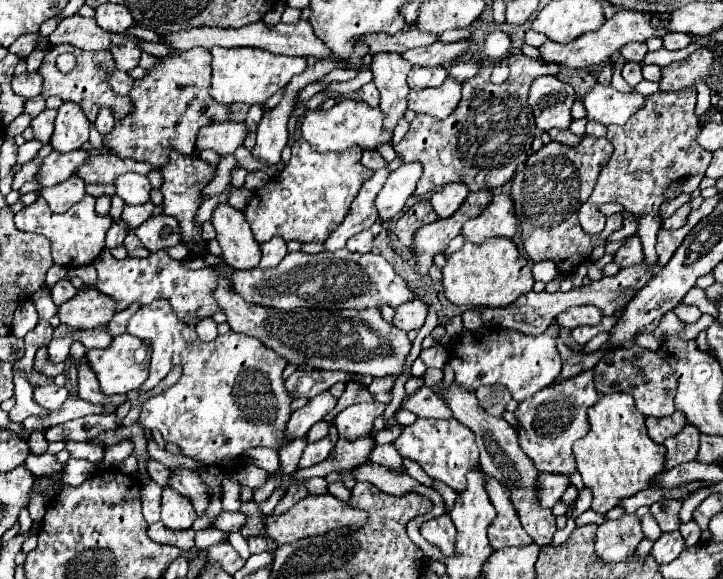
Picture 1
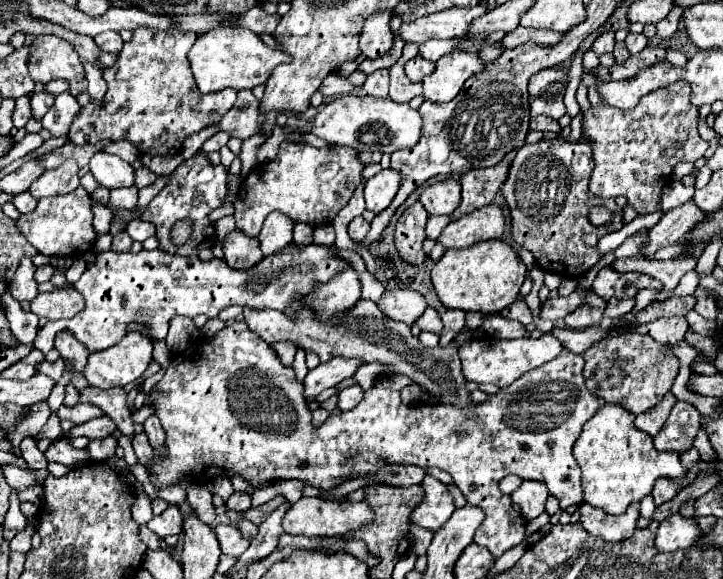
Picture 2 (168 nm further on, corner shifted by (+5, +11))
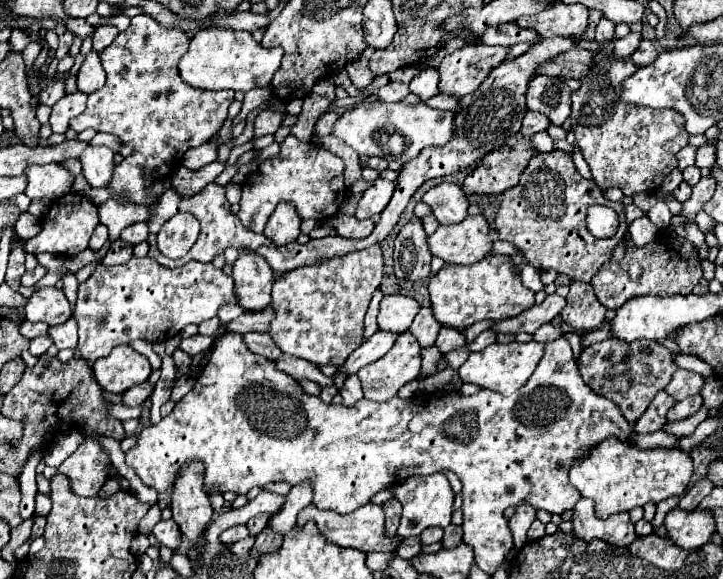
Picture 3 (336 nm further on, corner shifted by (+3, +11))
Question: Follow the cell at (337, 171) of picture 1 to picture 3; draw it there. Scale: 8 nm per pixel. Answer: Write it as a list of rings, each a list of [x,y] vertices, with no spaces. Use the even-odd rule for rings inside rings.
[[[294,135],[282,141],[280,153],[274,159],[264,161],[242,185],[242,199],[238,219],[254,233],[262,233],[268,217],[280,201],[290,201],[302,219],[326,221],[334,217],[340,205],[348,199],[348,187],[344,185],[344,161],[312,143],[302,143]]]

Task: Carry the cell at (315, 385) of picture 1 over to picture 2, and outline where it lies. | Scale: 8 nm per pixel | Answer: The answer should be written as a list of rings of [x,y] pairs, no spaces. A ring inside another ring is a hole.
[[[282,341],[282,343],[272,343],[270,347],[276,351],[278,359],[280,359],[284,365],[292,365],[292,361],[294,361],[294,353],[296,353],[296,349],[298,349],[294,343]]]

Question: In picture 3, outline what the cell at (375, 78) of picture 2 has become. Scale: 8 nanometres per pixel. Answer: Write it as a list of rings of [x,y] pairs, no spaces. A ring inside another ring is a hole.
[[[388,83],[378,89],[376,97],[382,101],[402,101],[408,95],[408,85],[406,83]]]

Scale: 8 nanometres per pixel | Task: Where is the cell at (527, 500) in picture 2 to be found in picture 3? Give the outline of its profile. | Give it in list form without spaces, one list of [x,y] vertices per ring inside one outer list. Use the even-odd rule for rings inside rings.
[[[522,505],[516,509],[516,513],[510,517],[510,529],[514,535],[514,547],[522,549],[526,545],[526,531],[536,519],[536,509],[532,505]]]

